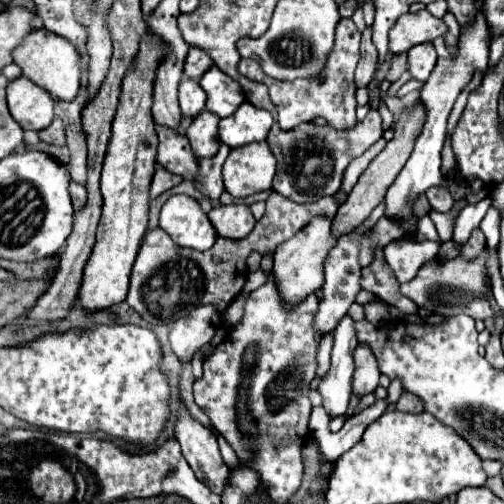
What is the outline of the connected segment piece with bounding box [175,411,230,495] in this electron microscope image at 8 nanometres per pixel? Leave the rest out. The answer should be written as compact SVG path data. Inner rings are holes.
M189 411L179 413L179 421L175 425L177 441L181 451L195 471L195 477L203 482L213 493L222 495L230 469L225 465L215 435L199 425Z

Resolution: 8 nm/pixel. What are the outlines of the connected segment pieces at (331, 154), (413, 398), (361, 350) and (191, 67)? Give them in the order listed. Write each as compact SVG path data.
M371 109L367 117L355 127L343 131L331 125L317 125L313 121L301 123L295 129L285 131L275 123L267 137L267 143L277 159L273 189L297 203L315 203L321 197L335 195L341 187L343 171L351 163L351 159L363 155L381 135L381 115L375 109Z
M403 391L403 395L399 397L399 401L397 401L395 407L401 409L401 411L413 411L413 413L417 413L417 411L423 411L423 401L417 395L413 395L409 391Z
M359 343L355 349L355 375L353 375L353 393L365 395L377 389L379 385L379 367L377 359L371 353L367 343Z
M191 47L187 61L185 61L185 75L191 77L191 79L199 79L211 65L213 65L213 61L205 51Z

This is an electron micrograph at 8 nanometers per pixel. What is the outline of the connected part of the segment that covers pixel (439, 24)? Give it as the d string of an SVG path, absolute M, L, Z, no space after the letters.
M427 9L417 13L405 13L397 19L393 29L389 31L389 51L403 53L413 45L445 37L445 33L447 25L443 23L443 19L433 17Z

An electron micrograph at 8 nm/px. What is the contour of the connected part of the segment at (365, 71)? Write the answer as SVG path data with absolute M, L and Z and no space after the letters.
M365 27L360 43L360 59L355 70L356 87L369 85L369 81L373 79L373 73L375 73L375 65L377 65L377 49L371 41L371 27Z

